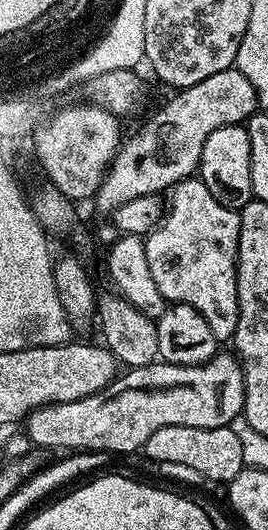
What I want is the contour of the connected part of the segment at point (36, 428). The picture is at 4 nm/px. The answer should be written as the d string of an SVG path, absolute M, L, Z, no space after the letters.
M219 351L218 355L213 356L208 362L197 364L196 366L180 366L179 364L167 364L165 362L155 362L148 365L142 365L139 368L130 368L123 371L121 375L115 378L110 385L88 398L80 398L76 402L64 402L63 404L49 404L43 408L37 408L35 412L30 413L24 421L26 427L26 436L38 448L70 448L66 450L89 450L92 452L106 452L115 454L115 452L134 452L141 449L156 434L156 430L164 430L164 426L196 426L197 428L228 428L233 422L242 416L242 407L244 406L244 376L242 374L242 362L237 355L229 351Z

